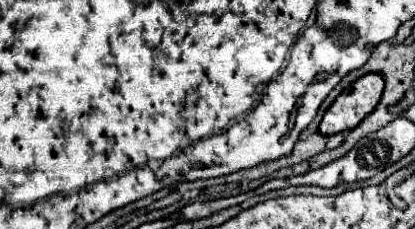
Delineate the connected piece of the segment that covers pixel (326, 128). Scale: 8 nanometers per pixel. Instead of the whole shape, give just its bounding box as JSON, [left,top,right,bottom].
[319,73,385,135]

